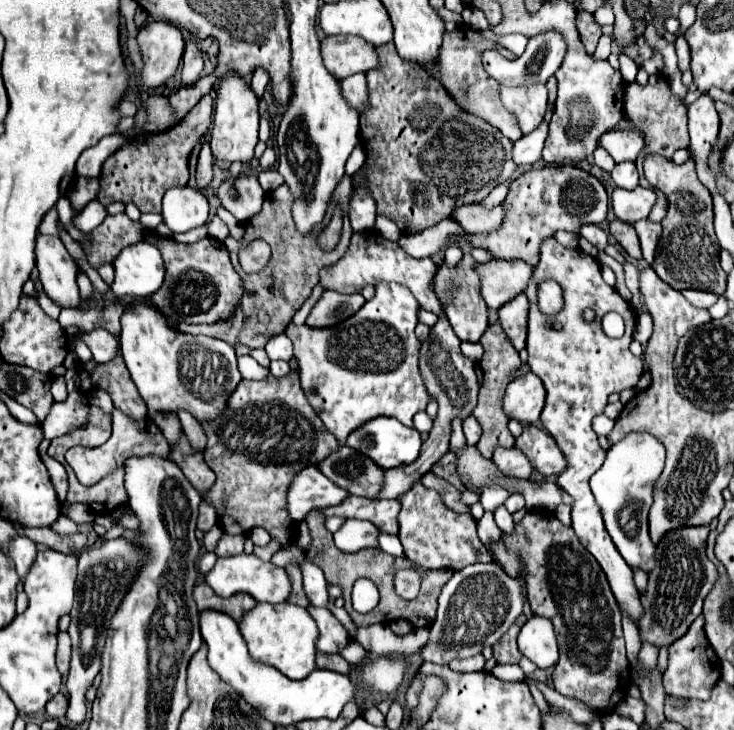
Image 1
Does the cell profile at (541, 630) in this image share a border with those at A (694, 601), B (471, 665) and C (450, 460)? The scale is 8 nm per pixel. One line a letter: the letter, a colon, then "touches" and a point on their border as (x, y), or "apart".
A: apart
B: apart
C: apart

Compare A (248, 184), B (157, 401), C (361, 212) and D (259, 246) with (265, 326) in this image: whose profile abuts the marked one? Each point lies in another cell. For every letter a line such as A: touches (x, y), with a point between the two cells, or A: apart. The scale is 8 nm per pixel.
A: touches (258, 212)
B: touches (205, 335)
C: touches (348, 211)
D: touches (248, 242)

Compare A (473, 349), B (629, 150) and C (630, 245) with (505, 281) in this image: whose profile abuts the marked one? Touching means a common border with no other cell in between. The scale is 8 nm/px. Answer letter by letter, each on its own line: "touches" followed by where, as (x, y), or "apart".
A: apart
B: apart
C: apart

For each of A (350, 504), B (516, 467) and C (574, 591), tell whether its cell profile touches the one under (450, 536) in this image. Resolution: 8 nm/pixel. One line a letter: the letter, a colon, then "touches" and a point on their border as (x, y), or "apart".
A: touches (397, 516)
B: apart
C: touches (491, 553)

